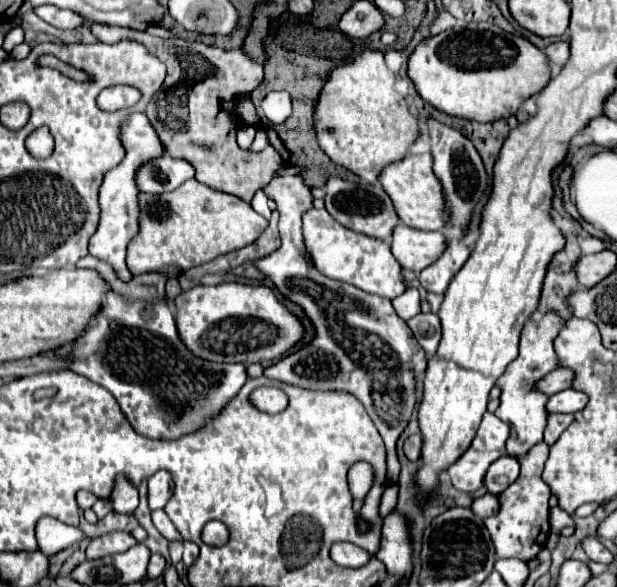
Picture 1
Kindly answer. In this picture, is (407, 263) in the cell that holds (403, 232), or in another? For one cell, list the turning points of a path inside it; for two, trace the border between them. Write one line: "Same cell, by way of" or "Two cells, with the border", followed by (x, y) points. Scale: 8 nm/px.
Same cell, by way of (406, 248)

